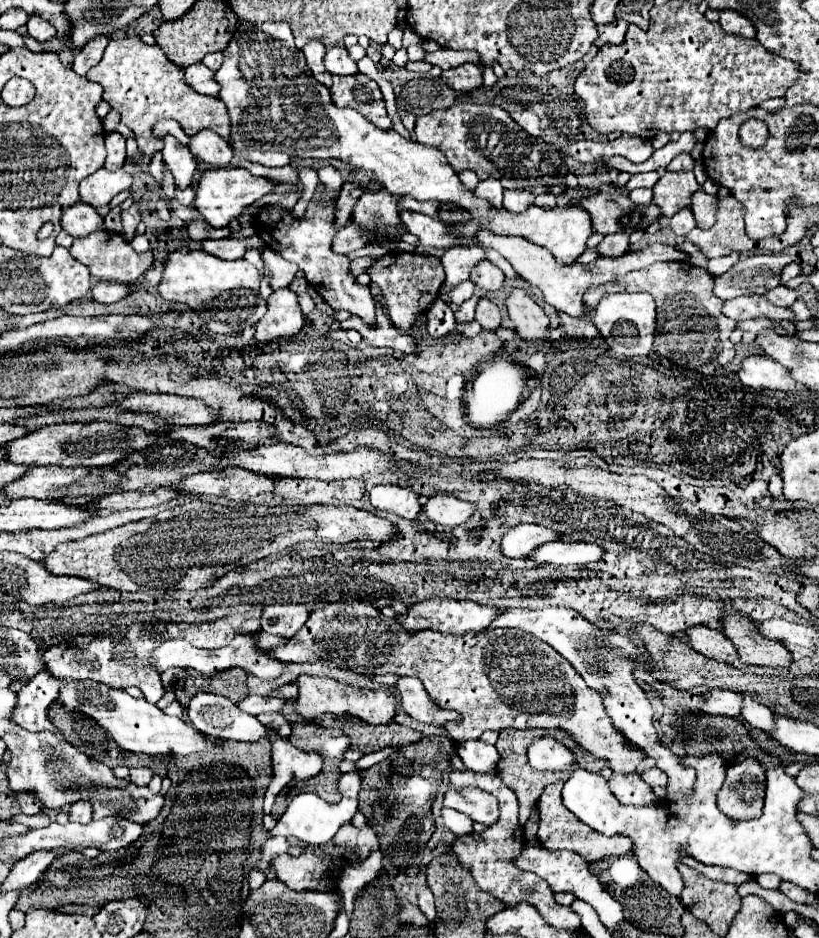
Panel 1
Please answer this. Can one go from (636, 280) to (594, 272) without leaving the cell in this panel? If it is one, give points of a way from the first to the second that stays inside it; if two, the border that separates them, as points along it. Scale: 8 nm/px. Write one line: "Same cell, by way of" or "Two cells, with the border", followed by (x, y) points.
Two cells, with the border (583, 298), (588, 289), (599, 288), (601, 285), (616, 281), (620, 276), (626, 275), (631, 271), (644, 269), (649, 267), (649, 265), (658, 263)

